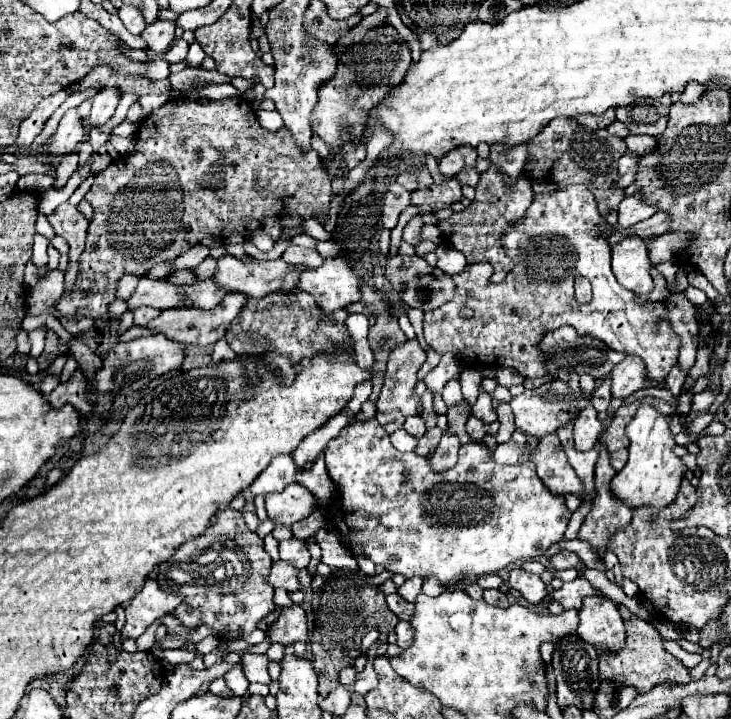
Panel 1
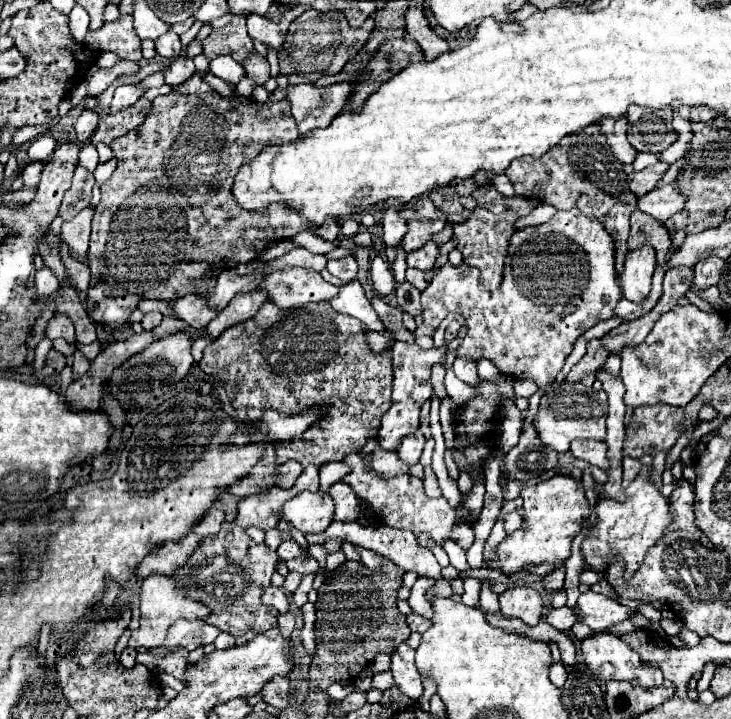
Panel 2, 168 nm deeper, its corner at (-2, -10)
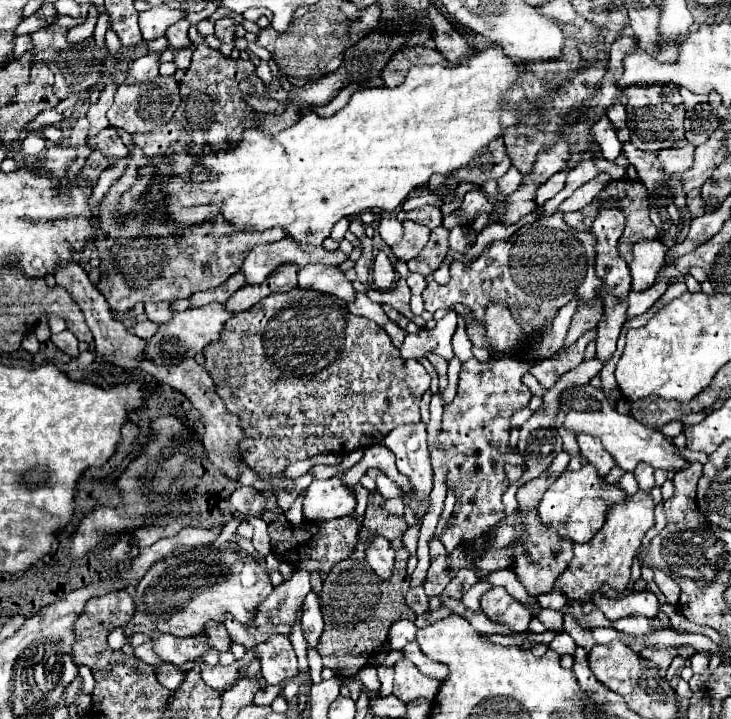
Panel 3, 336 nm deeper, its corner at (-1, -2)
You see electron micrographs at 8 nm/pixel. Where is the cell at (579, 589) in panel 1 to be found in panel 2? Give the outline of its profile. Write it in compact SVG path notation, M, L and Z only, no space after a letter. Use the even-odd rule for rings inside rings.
M587 592L577 600L577 610L581 620L591 626L595 632L605 632L609 626L619 624L633 616L631 608L621 606L617 600L611 600L603 594Z

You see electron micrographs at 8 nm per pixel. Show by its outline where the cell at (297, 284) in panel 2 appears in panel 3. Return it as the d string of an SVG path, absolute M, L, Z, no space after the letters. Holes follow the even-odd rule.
M310 264L300 268L298 288L328 292L346 302L354 300L354 294L356 294L352 288L352 282L348 282L346 276L336 266L322 266L322 264Z

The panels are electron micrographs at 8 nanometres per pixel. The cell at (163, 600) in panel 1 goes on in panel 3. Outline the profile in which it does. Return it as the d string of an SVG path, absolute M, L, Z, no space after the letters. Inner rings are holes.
M190 548L182 554L166 556L150 566L146 576L136 586L136 612L126 626L126 636L134 632L150 634L152 638L168 632L174 636L202 634L208 620L224 622L224 614L230 612L238 622L250 624L254 618L252 606L260 604L272 592L268 572L256 560L240 564L240 558L232 550L208 550Z

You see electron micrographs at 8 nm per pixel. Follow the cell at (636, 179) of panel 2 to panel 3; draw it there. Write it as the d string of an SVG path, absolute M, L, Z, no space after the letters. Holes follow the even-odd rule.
M688 144L684 148L680 148L680 150L674 150L674 148L672 150L662 150L656 156L658 156L658 162L662 164L662 172L672 176L672 174L678 174L678 172L682 172L682 170L692 166L694 146Z

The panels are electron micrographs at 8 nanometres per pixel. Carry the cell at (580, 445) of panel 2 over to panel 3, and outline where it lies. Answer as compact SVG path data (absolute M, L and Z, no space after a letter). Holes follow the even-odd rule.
M578 434L578 444L580 444L582 456L586 456L588 462L596 466L600 476L606 476L610 472L610 468L614 468L616 460L604 450L604 446L602 446L602 442L598 438L586 436L586 434Z

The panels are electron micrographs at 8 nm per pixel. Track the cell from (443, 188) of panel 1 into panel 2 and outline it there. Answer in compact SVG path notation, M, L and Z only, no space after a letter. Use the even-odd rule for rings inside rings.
M429 220L429 222L409 222L409 232L405 234L401 246L409 254L411 250L419 250L423 244L431 240L433 234L441 232L445 226L445 220Z

